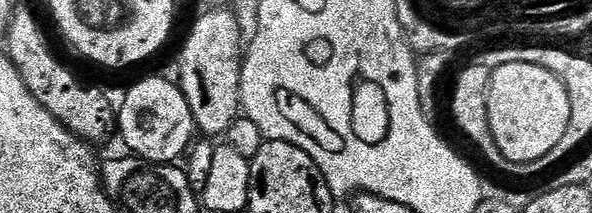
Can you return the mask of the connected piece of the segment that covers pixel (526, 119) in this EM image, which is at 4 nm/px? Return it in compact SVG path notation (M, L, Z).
M502 64L491 69L488 78L488 121L492 137L498 150L510 162L529 164L554 150L562 134L566 134L566 126L570 126L570 101L555 71L542 66L529 64Z

